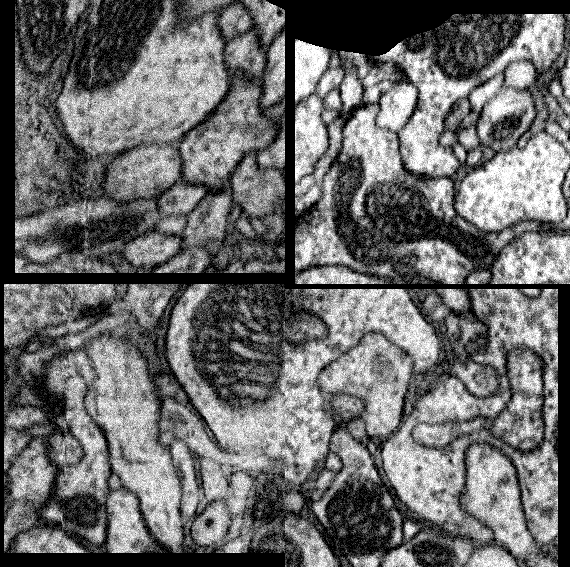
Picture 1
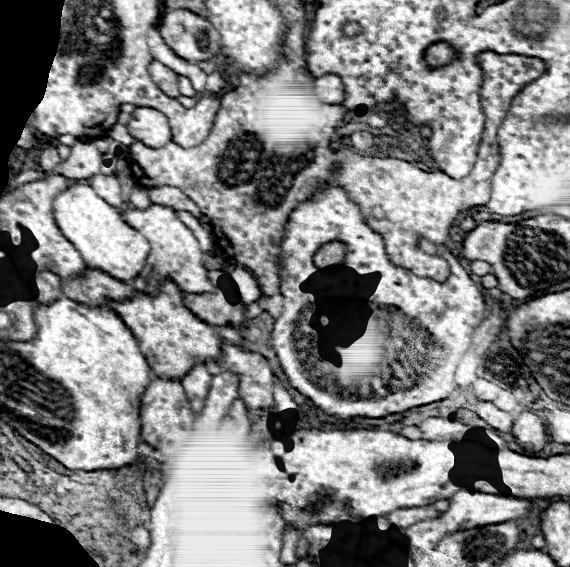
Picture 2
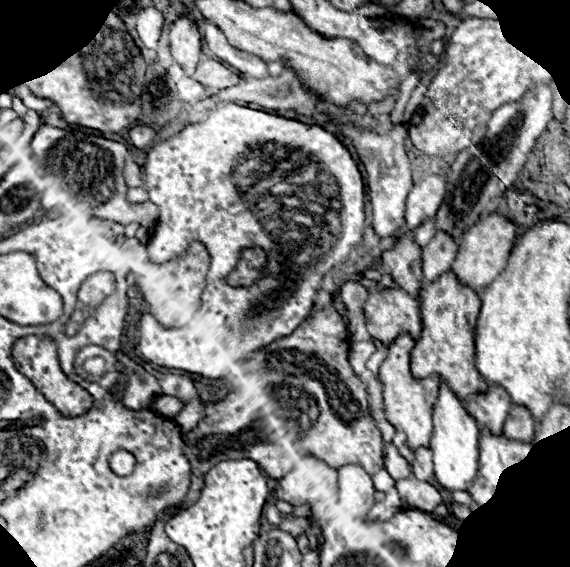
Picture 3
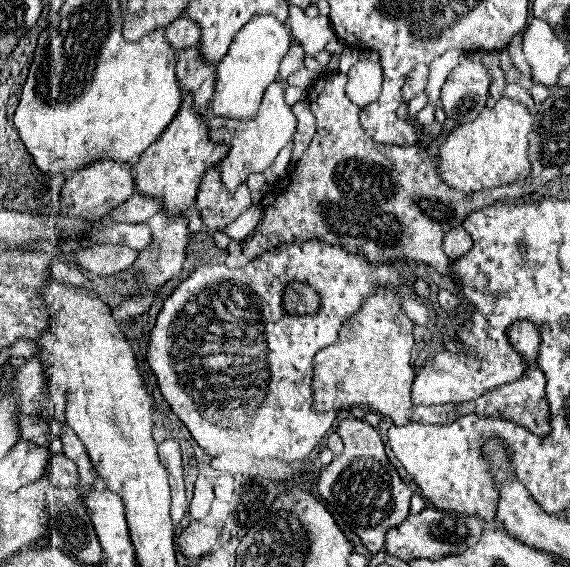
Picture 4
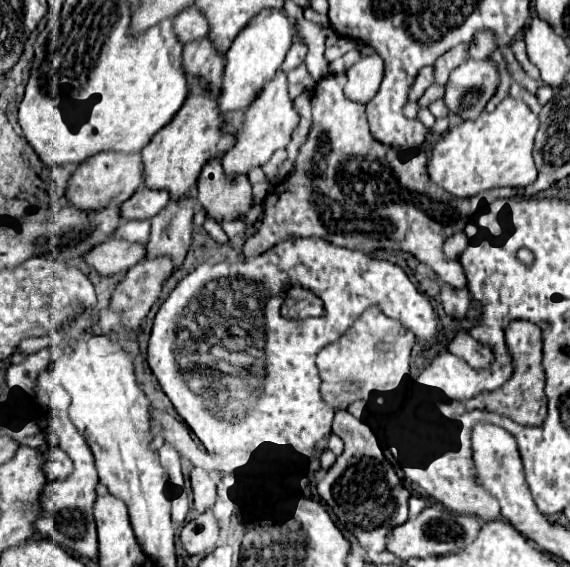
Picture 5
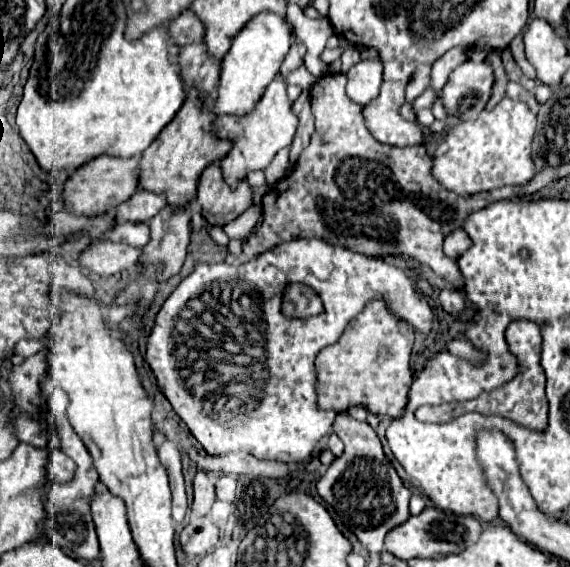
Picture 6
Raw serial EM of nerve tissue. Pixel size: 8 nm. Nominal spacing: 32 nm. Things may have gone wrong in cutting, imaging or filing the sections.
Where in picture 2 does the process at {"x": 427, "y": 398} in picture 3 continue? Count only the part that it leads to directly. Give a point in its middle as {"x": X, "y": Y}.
{"x": 176, "y": 254}

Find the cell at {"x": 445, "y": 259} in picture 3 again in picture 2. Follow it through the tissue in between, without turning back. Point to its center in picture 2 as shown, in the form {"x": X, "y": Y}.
{"x": 197, "y": 384}

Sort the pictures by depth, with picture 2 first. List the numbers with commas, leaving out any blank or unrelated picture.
2, 4, 6, 5, 1, 3

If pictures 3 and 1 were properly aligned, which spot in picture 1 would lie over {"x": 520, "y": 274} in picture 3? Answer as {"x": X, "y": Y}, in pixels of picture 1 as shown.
{"x": 136, "y": 127}

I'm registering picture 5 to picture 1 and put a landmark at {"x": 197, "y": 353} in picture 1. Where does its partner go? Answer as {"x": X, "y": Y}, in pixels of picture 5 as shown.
{"x": 181, "y": 359}

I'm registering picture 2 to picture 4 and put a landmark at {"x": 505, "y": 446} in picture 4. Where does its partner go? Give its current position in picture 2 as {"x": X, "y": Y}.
{"x": 537, "y": 108}

